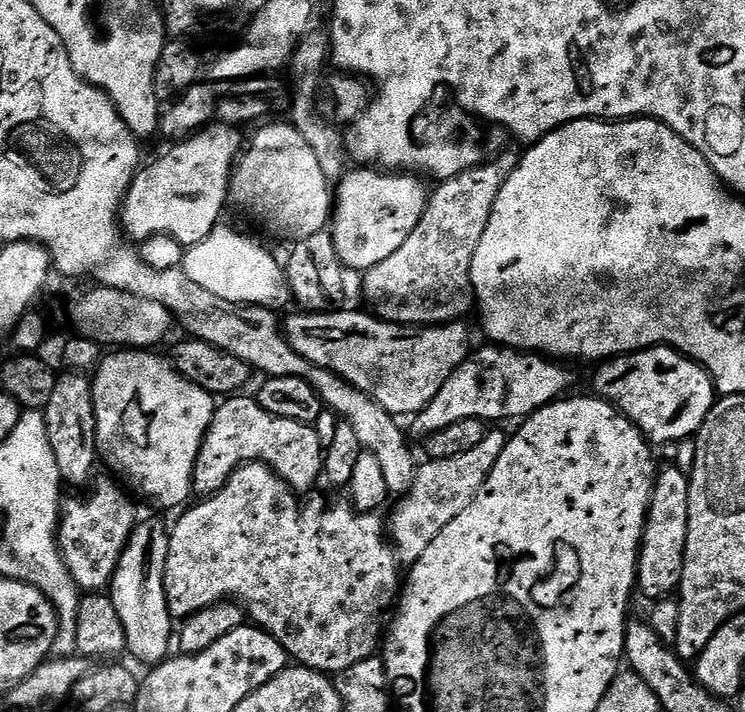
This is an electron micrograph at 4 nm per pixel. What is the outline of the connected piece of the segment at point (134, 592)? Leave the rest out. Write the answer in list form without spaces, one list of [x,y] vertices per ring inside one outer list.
[[[141,519],[132,531],[110,586],[114,610],[118,610],[122,630],[126,630],[127,651],[147,666],[169,659],[171,648],[174,648],[174,621],[166,602],[164,585],[169,535],[169,529],[166,524],[164,528],[162,521]]]

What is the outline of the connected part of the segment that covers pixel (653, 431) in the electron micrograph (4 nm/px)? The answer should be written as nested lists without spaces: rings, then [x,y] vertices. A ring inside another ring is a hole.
[[[671,346],[629,352],[597,368],[595,395],[619,408],[656,446],[695,437],[718,399],[711,374]]]

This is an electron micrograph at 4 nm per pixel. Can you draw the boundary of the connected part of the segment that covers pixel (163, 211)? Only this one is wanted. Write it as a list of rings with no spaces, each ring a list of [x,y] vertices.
[[[212,122],[187,138],[173,143],[173,148],[162,153],[153,164],[145,163],[137,171],[132,185],[128,187],[128,195],[124,197],[118,217],[123,235],[129,241],[139,242],[151,236],[166,234],[185,246],[202,242],[202,238],[210,235],[217,224],[221,223],[223,216],[220,215],[224,212],[224,203],[228,204],[230,200],[229,184],[232,181],[233,169],[246,144],[246,136],[240,132],[243,131],[237,130],[233,125]]]

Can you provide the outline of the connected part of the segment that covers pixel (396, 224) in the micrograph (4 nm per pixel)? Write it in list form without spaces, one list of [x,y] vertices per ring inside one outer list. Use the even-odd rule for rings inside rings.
[[[372,166],[355,170],[345,172],[335,189],[330,231],[345,269],[367,270],[378,266],[378,262],[386,262],[414,234],[414,226],[418,226],[426,210],[430,192],[424,189],[425,181],[416,174],[389,174]]]

